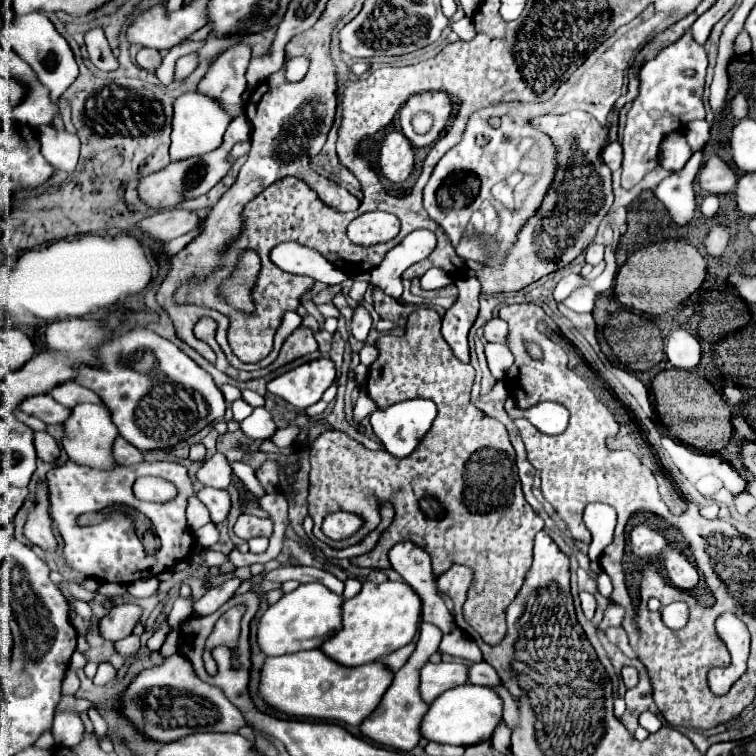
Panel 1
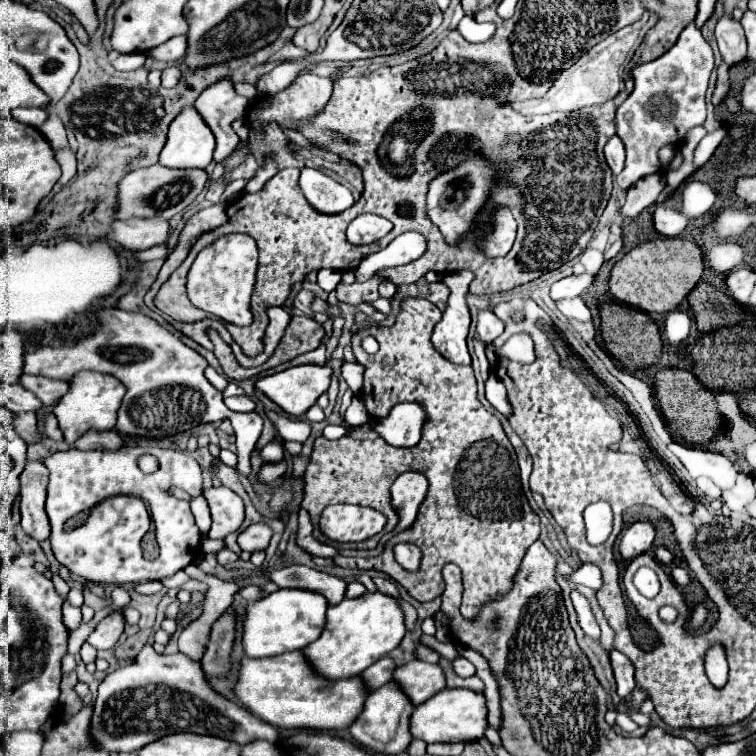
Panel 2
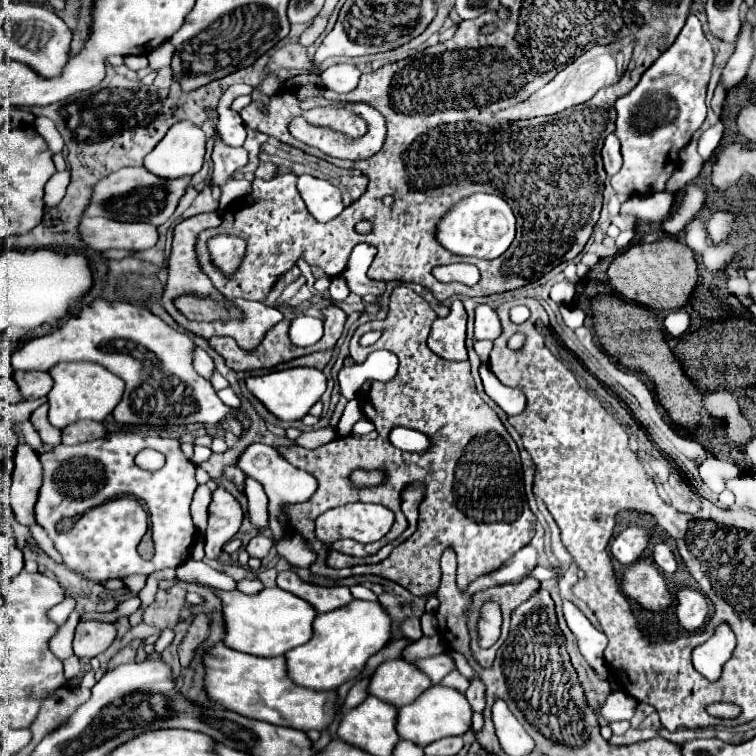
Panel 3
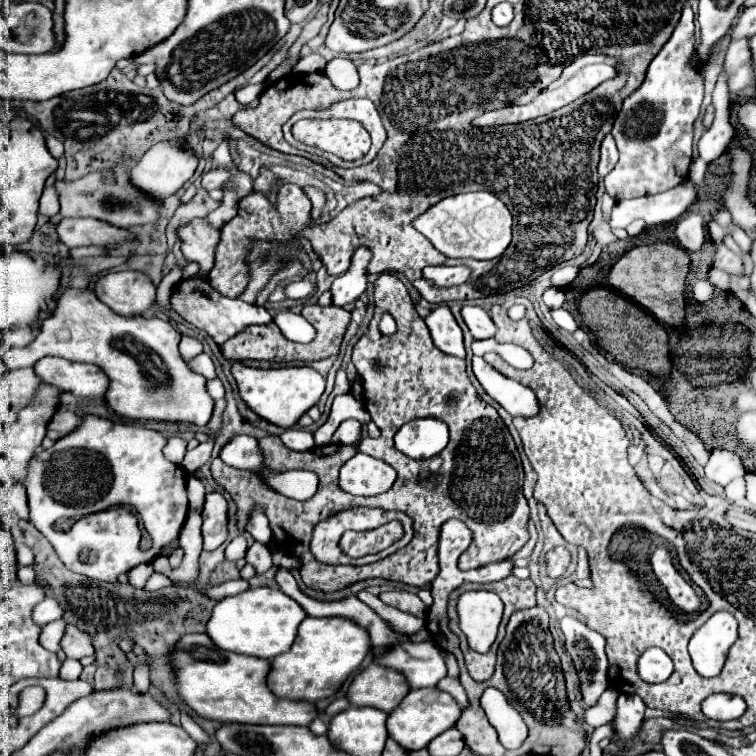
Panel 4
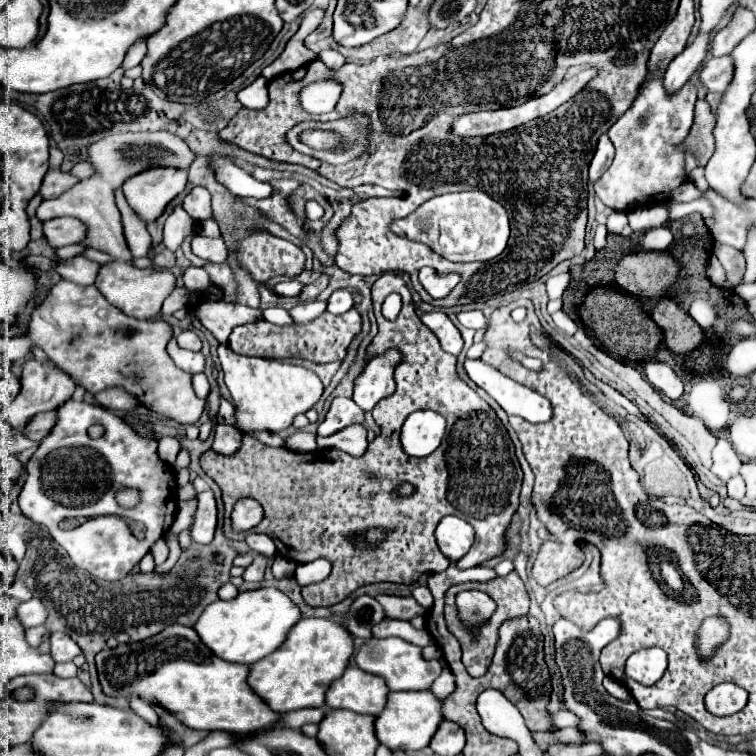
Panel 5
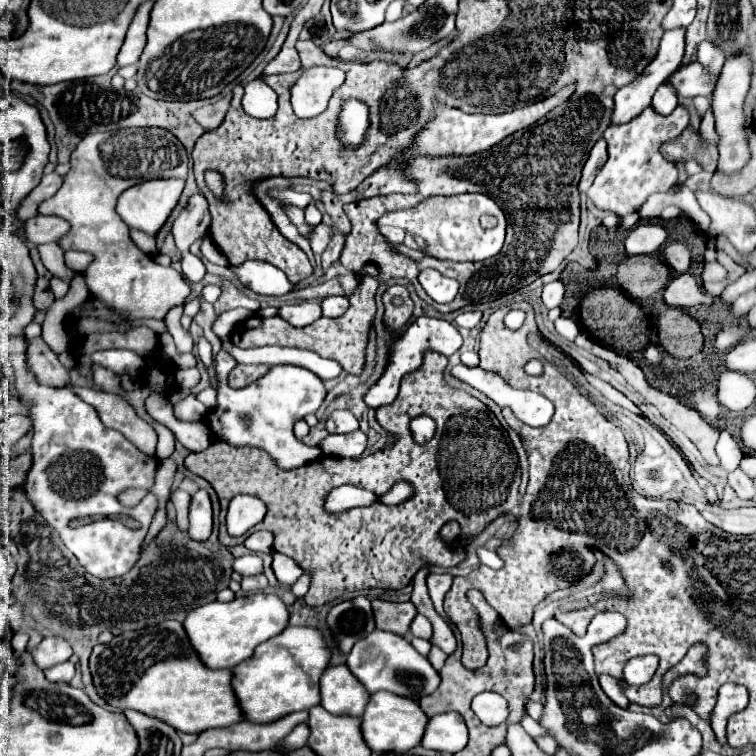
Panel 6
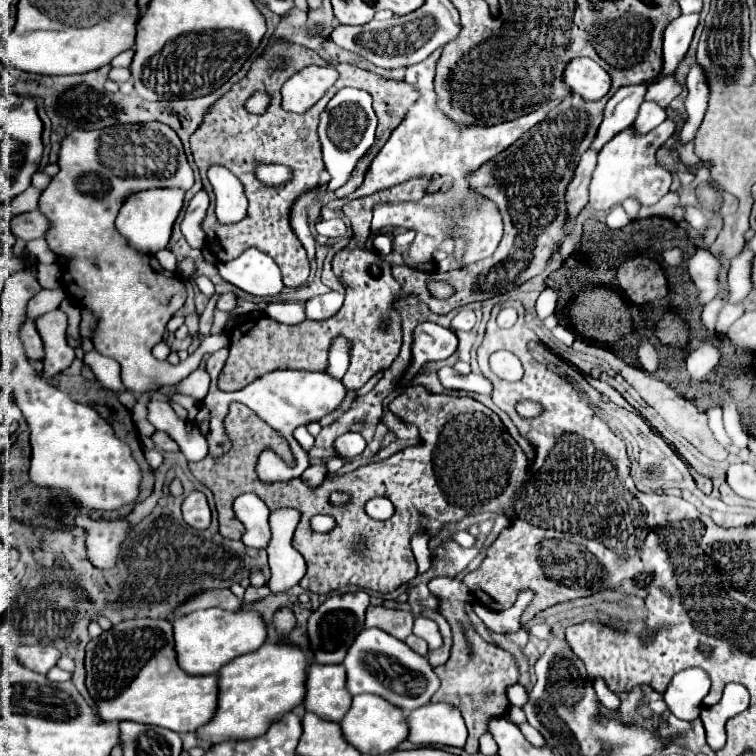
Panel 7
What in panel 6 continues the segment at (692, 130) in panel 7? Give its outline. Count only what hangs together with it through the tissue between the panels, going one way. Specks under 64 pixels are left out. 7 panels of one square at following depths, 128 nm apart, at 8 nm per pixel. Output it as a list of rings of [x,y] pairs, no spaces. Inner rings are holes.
[[[702,42],[698,46],[698,54],[696,54],[696,62],[704,64],[704,68],[708,68],[708,72],[712,72],[712,76],[720,76],[720,68],[724,64],[724,54],[712,44],[712,42]]]

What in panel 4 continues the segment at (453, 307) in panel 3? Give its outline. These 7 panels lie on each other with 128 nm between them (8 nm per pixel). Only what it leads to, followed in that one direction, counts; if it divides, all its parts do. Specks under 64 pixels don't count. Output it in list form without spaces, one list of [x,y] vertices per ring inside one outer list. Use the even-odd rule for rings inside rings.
[[[440,306],[434,312],[430,312],[426,316],[426,326],[430,328],[436,348],[440,348],[444,354],[452,354],[458,358],[466,356],[462,344],[462,330],[446,306]]]

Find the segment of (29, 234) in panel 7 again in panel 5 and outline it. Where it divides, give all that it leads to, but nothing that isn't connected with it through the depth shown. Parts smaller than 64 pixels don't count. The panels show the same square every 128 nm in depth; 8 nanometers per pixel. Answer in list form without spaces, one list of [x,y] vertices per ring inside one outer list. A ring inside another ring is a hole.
[[[52,218],[42,222],[42,232],[52,248],[60,248],[78,244],[86,234],[86,226],[78,218]]]

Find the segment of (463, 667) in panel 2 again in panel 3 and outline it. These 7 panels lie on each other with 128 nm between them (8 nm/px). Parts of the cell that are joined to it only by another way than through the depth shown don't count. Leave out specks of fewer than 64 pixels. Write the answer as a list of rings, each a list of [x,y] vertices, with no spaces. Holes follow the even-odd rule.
[[[448,654],[418,658],[412,664],[420,668],[420,672],[424,672],[432,680],[432,684],[440,684],[440,680],[454,670],[454,660]]]

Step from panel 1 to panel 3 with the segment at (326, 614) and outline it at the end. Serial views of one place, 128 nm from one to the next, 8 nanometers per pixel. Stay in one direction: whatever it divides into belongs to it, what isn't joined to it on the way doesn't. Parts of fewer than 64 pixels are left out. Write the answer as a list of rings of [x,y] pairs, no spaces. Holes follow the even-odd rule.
[[[204,584],[200,586],[210,589],[222,600],[222,616],[224,616],[224,644],[232,650],[246,652],[252,656],[282,656],[288,650],[306,644],[312,636],[312,620],[316,616],[316,610],[300,600],[298,596],[284,592],[282,588],[264,588],[258,594],[242,594],[238,590],[216,589]]]

